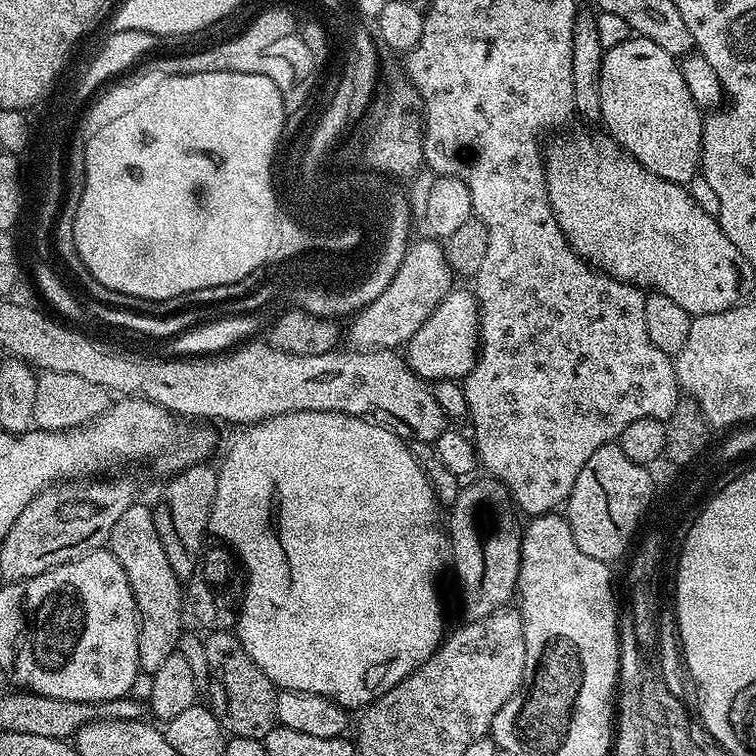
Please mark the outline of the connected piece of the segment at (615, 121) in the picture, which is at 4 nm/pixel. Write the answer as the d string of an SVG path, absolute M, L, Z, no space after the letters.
M633 35L622 46L604 53L600 71L602 124L625 152L650 174L675 184L688 185L700 172L700 151L704 133L702 109L690 98L680 73L677 57L666 54L650 38Z

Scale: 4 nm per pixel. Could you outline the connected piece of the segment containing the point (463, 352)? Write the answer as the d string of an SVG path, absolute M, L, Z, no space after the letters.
M460 286L453 287L438 302L438 306L418 326L418 330L408 339L406 359L415 376L425 382L437 380L463 381L474 366L476 354L480 351L479 313L475 291L468 292Z

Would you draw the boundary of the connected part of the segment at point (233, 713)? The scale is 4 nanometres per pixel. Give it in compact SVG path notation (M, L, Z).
M235 631L209 632L203 637L206 650L209 688L206 693L207 703L212 713L218 718L229 737L241 736L264 740L272 728L277 727L276 694L277 687L258 670L258 666L246 654L242 642Z

